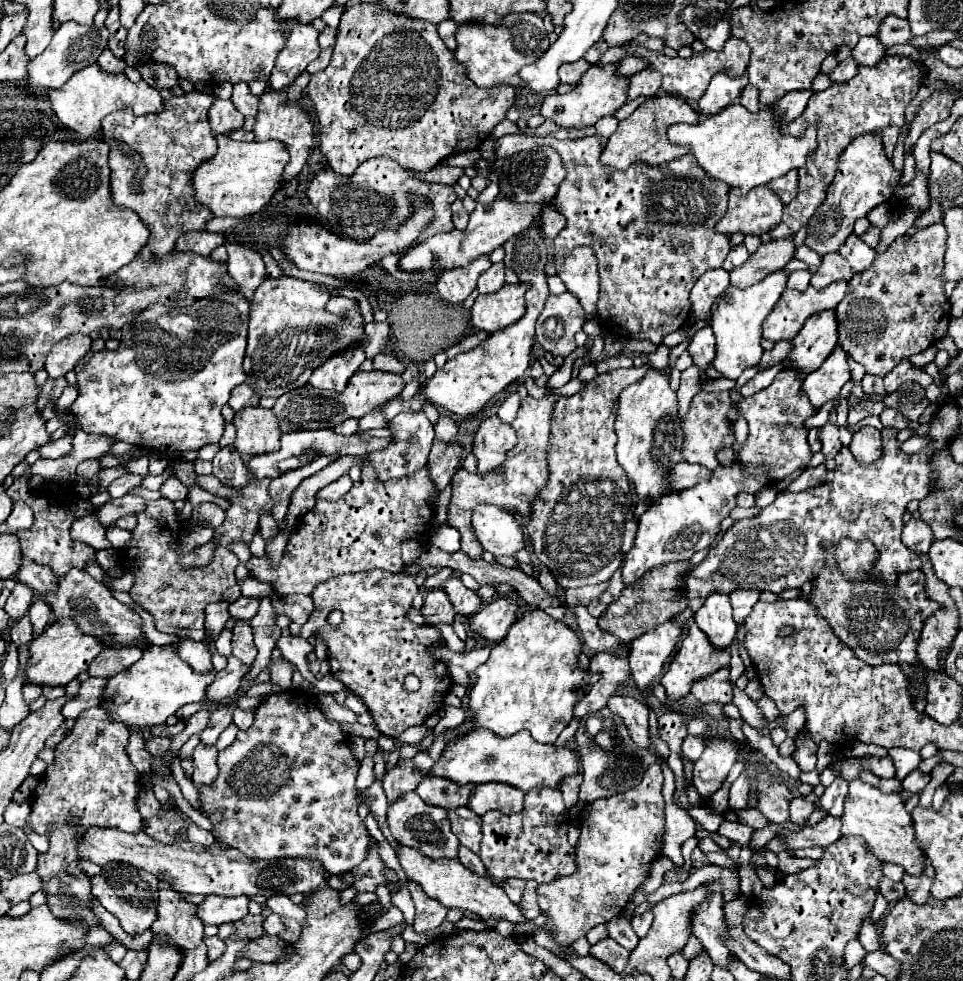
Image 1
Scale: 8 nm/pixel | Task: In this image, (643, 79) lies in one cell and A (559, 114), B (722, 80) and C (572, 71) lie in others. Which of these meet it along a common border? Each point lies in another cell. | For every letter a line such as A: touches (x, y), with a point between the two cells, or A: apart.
A: touches (626, 89)
B: apart
C: apart

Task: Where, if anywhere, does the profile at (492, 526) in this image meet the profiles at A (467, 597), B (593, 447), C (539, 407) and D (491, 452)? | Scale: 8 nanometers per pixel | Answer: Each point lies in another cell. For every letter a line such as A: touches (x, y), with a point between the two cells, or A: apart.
A: apart
B: touches (526, 536)
C: touches (471, 516)
D: apart

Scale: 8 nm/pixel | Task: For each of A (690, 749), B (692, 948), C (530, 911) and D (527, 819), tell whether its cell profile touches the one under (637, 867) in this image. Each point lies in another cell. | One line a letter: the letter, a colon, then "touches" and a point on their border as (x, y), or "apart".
A: apart
B: apart
C: touches (537, 899)
D: touches (565, 874)

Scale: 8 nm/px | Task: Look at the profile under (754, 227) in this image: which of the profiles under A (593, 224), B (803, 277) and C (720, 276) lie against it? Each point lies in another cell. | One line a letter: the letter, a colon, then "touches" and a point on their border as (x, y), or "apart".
A: touches (721, 217)
B: apart
C: apart

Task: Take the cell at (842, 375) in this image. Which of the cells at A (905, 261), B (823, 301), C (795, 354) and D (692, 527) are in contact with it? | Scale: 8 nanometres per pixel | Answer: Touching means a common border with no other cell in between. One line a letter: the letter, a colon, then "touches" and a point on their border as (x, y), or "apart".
A: touches (843, 350)
B: apart
C: touches (820, 365)
D: touches (806, 397)

